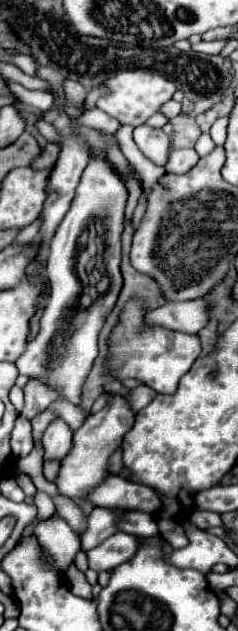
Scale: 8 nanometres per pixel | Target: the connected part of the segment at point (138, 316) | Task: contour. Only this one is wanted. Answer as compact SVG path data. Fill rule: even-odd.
M129 301L121 315L119 325L111 333L111 355L107 359L107 367L113 375L123 381L125 377L141 379L145 385L155 389L157 393L175 393L179 379L191 369L195 359L201 355L201 341L199 335L185 335L181 331L169 329L145 329L143 327L145 311L141 303Z

